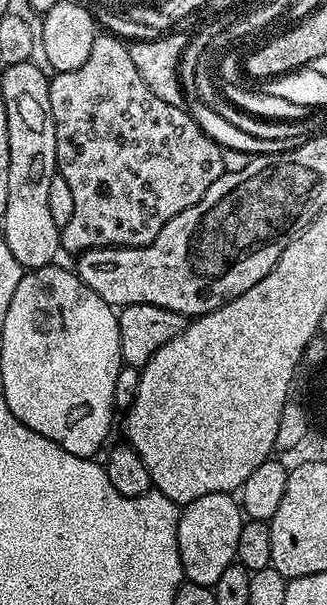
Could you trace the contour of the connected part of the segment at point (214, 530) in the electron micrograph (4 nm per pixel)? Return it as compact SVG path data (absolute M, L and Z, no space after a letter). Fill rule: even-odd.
M229 492L204 494L204 498L196 498L181 509L178 517L178 549L182 570L189 583L213 586L220 578L220 574L224 574L224 570L228 570L228 566L235 563L243 523L244 513L239 501Z

